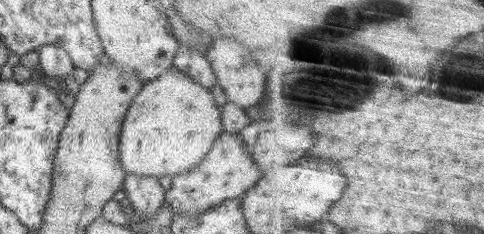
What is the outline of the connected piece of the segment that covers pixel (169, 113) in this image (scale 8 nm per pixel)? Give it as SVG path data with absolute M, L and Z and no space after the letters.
M174 66L146 82L128 107L118 139L120 140L120 161L127 175L157 179L163 176L173 178L196 168L210 152L214 140L223 132L221 108L222 106L216 104L210 88L194 82L192 76Z

